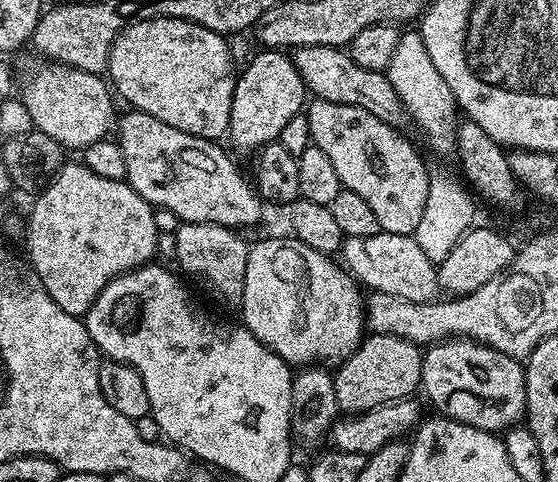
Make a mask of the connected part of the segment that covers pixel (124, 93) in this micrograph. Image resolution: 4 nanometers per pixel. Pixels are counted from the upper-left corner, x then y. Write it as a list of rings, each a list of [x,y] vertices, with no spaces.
[[[141,18],[118,33],[110,49],[108,78],[117,97],[127,102],[127,107],[156,116],[180,132],[211,140],[227,137],[232,116],[232,96],[236,81],[236,66],[230,55],[230,46],[225,37],[195,22],[179,18]]]

